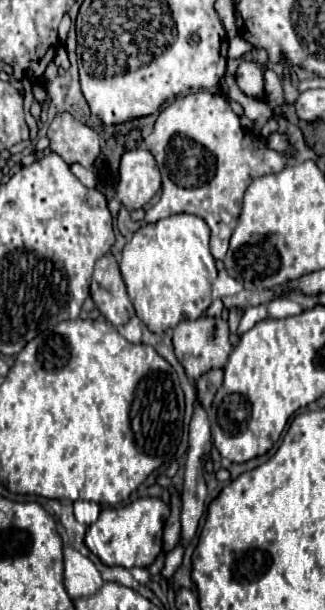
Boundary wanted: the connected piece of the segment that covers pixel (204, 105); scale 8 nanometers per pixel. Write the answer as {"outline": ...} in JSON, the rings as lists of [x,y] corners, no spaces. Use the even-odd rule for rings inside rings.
{"outline":[[[198,91],[176,99],[160,111],[146,147],[156,157],[162,173],[162,197],[146,211],[144,221],[156,223],[176,213],[192,213],[202,217],[212,231],[210,251],[216,259],[224,259],[228,251],[228,241],[236,227],[236,217],[240,215],[246,187],[254,179],[268,173],[278,173],[290,163],[286,155],[270,149],[262,137],[242,129],[238,115],[230,109],[224,95],[212,95],[208,91]],[[222,211],[232,215],[230,223],[222,221]]]}

